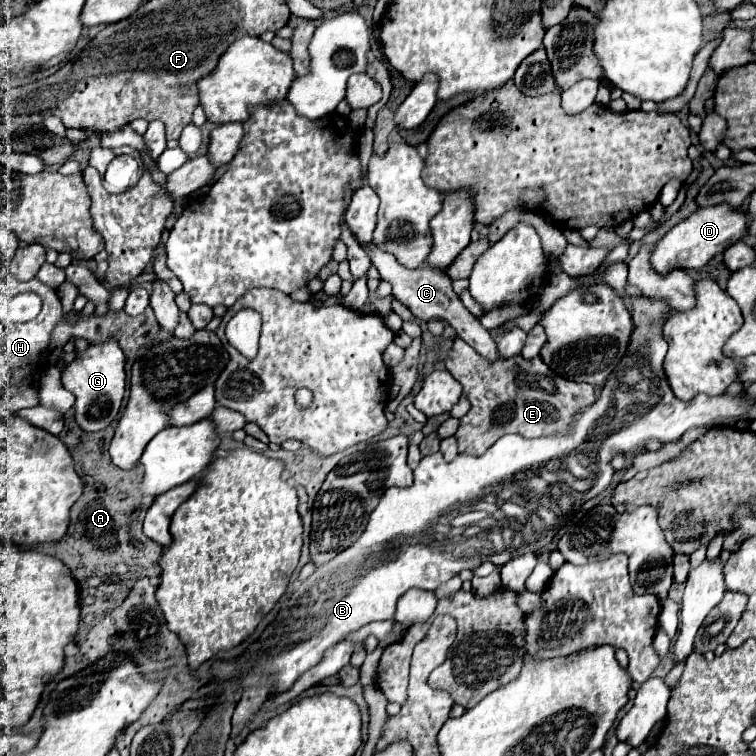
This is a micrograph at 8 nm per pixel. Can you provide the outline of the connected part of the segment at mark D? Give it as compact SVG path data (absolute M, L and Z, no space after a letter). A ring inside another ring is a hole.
M720 203L706 209L696 209L688 219L672 227L654 247L652 251L652 265L658 273L666 275L672 269L700 269L704 267L714 255L724 253L732 243L738 243L748 233L752 217L742 213L728 203Z

